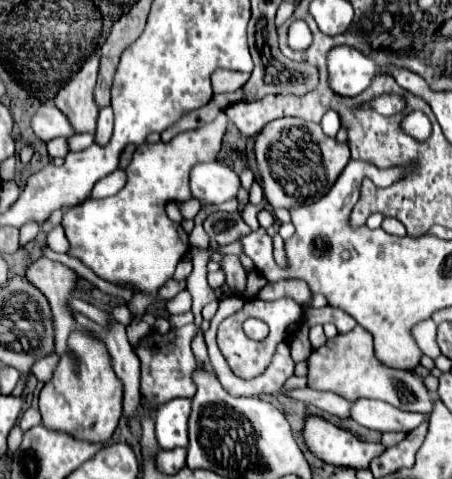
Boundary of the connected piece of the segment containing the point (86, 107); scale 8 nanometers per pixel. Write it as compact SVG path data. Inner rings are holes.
M95 52L75 74L75 78L69 80L55 96L55 106L67 116L67 120L71 120L71 128L75 128L75 134L95 134L99 114L99 108L93 100L97 68L99 54Z

